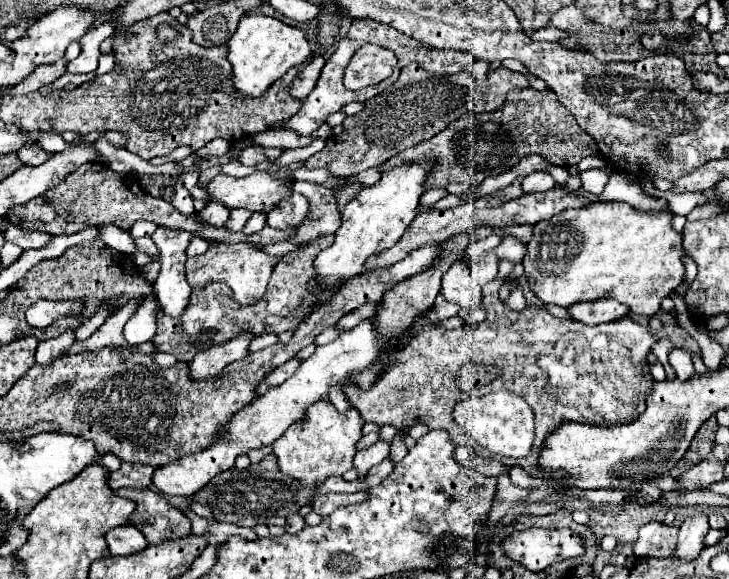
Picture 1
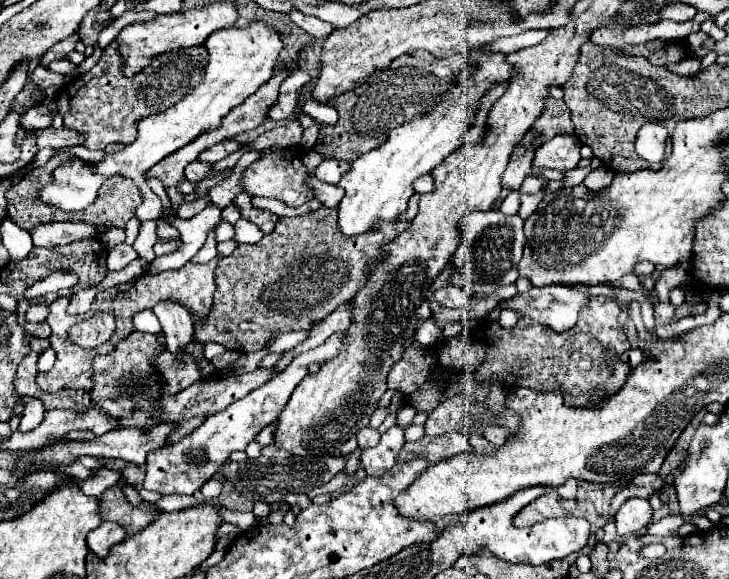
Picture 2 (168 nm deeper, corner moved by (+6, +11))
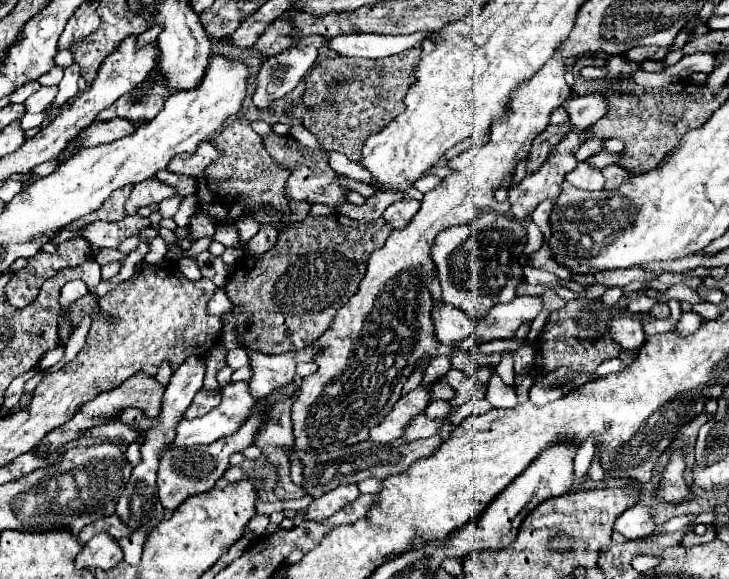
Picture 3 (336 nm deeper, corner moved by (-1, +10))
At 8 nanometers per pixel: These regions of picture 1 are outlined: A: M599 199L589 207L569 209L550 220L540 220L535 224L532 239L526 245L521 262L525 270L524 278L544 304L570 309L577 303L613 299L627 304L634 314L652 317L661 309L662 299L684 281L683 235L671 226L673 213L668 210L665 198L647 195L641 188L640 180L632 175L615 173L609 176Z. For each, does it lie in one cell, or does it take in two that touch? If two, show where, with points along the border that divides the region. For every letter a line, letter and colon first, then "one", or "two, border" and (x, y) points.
A: two, border (600, 201), (626, 201), (642, 210), (667, 210)

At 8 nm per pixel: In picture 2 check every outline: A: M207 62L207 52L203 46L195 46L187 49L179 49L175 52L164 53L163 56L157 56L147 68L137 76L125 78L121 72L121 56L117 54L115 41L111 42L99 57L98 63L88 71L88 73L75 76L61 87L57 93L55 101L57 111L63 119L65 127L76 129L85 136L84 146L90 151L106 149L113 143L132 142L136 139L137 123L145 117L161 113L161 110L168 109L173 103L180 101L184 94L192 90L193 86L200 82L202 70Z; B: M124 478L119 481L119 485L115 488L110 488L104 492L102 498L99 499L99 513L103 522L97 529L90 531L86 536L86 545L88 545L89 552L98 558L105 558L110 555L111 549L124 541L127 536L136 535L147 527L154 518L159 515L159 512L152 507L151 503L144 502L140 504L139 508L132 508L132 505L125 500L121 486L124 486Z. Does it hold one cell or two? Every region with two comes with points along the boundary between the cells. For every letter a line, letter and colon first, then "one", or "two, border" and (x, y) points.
A: one
B: two, border (103, 521), (107, 520), (117, 523), (127, 535)

